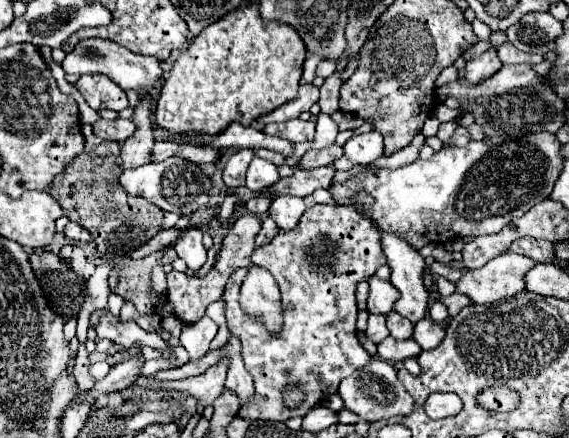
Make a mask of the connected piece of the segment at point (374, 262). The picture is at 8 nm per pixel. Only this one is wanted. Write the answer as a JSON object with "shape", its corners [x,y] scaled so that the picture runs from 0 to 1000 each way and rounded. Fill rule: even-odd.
{"shape":[[[547,468],[536,477],[533,495],[525,500],[525,514],[511,527],[490,527],[483,546],[473,559],[462,559],[448,568],[441,582],[441,600],[473,614],[473,623],[483,632],[490,660],[494,660],[494,705],[497,705],[497,742],[487,765],[480,765],[452,724],[434,724],[420,696],[420,660],[434,628],[434,610],[417,614],[399,651],[395,651],[395,724],[402,737],[402,756],[424,774],[427,788],[427,824],[431,842],[445,861],[445,906],[420,929],[420,952],[431,961],[448,957],[473,957],[473,961],[504,961],[518,947],[536,947],[554,920],[571,916],[578,902],[592,897],[599,865],[613,861],[624,842],[645,833],[652,824],[652,811],[631,788],[627,779],[627,692],[624,692],[624,651],[652,632],[663,610],[677,600],[677,582],[670,573],[670,546],[666,527],[656,518],[656,509],[620,477],[617,468]],[[501,884],[525,884],[536,902],[536,916],[522,925],[518,934],[501,925]]]}

